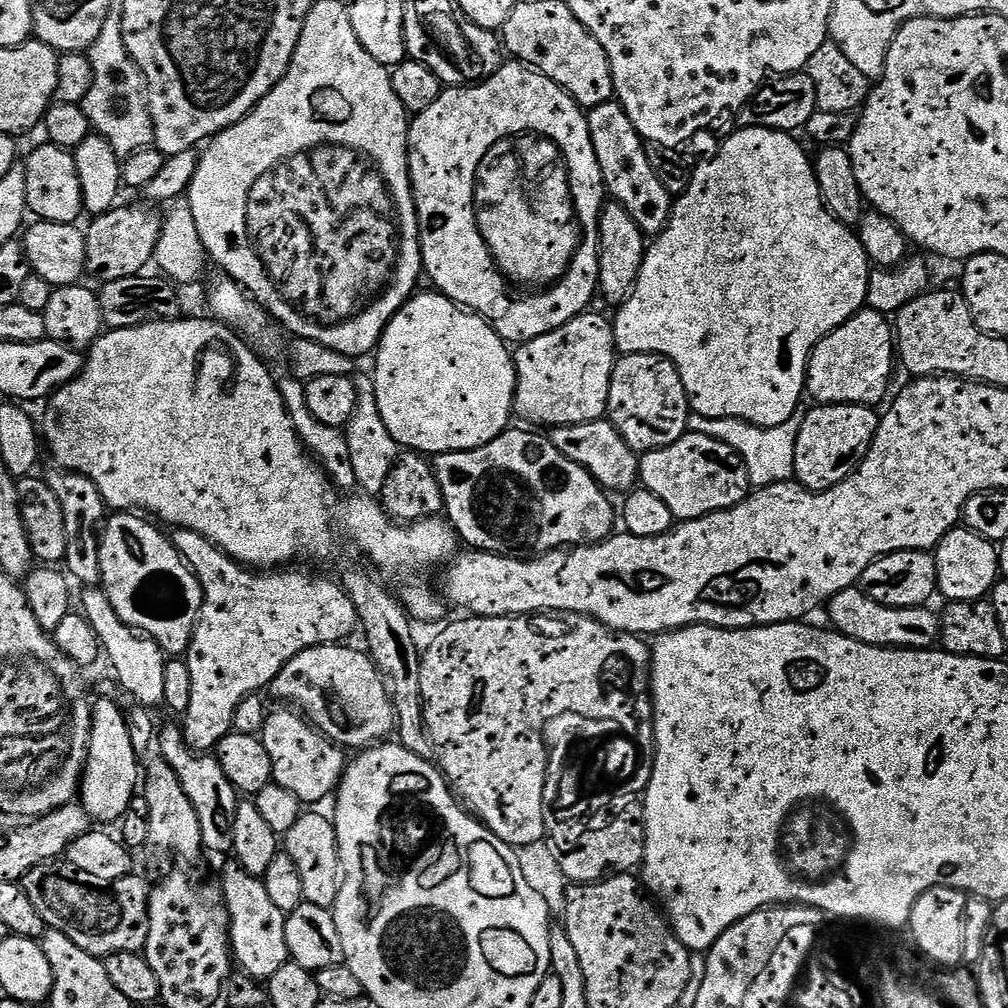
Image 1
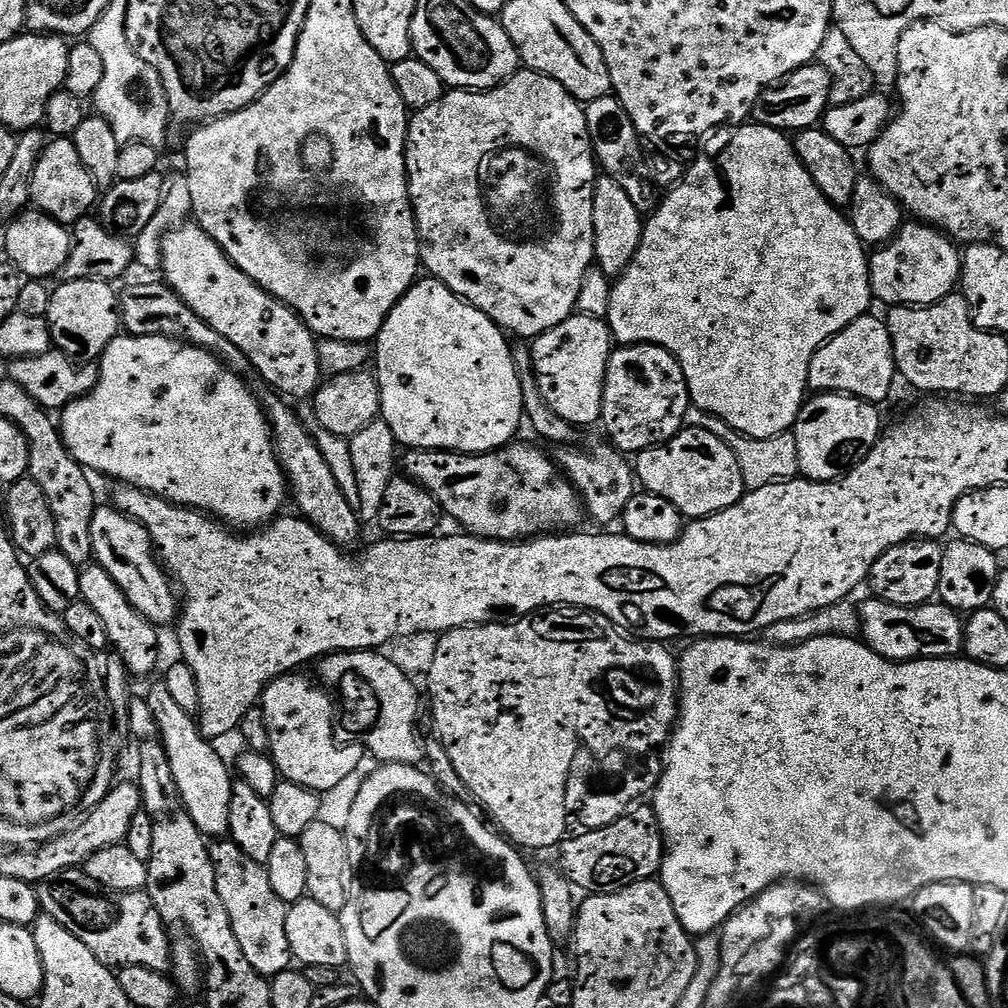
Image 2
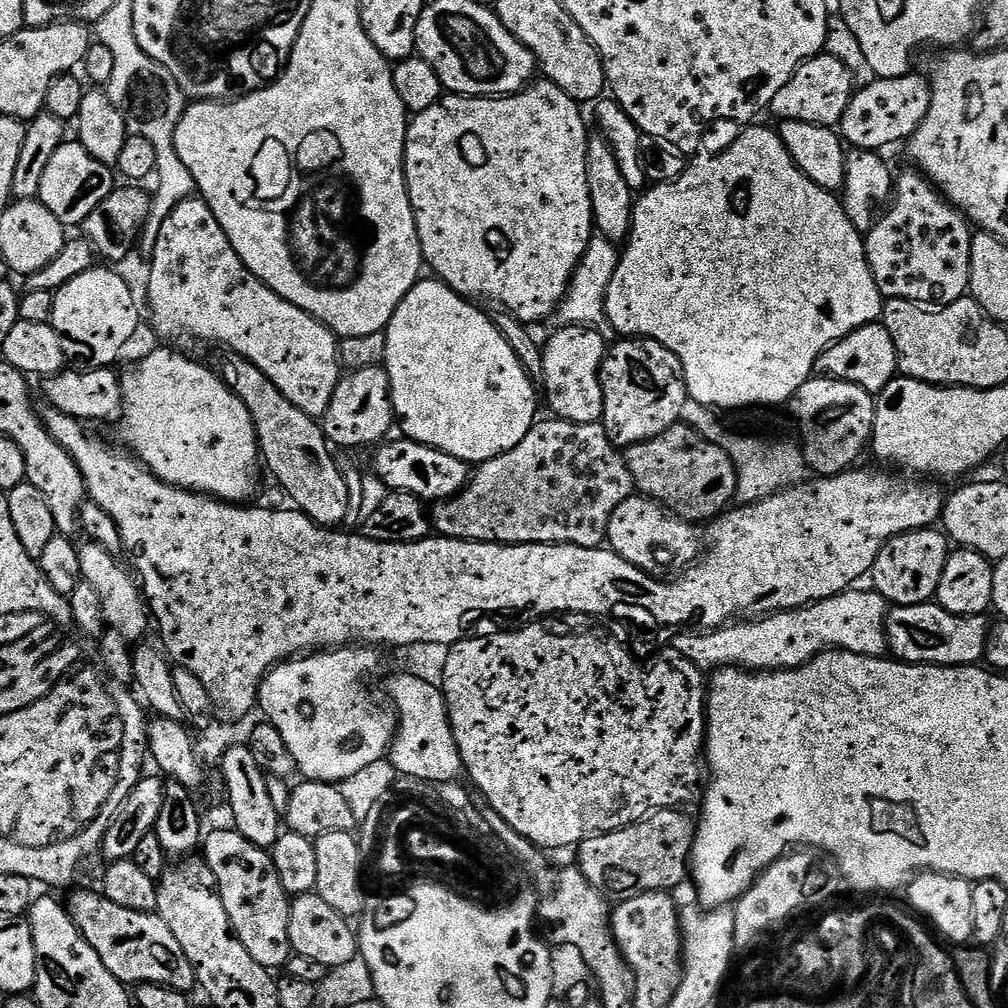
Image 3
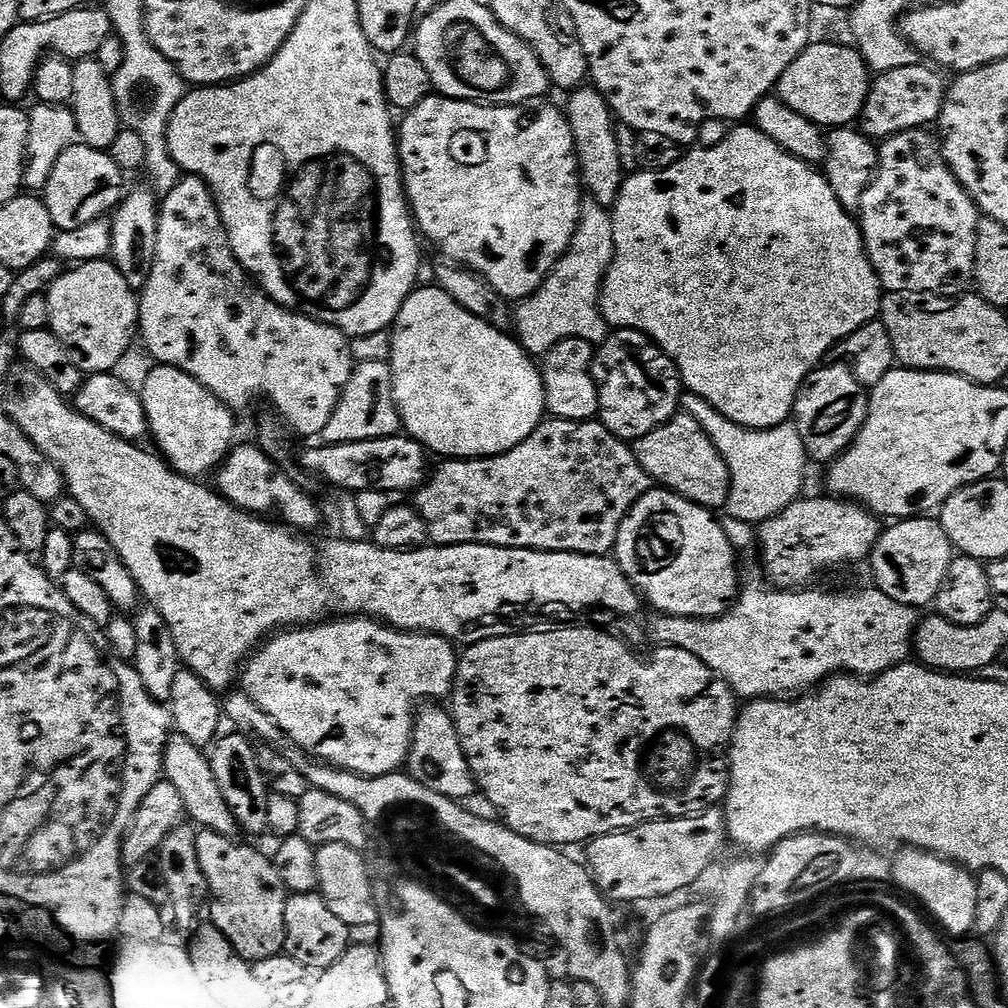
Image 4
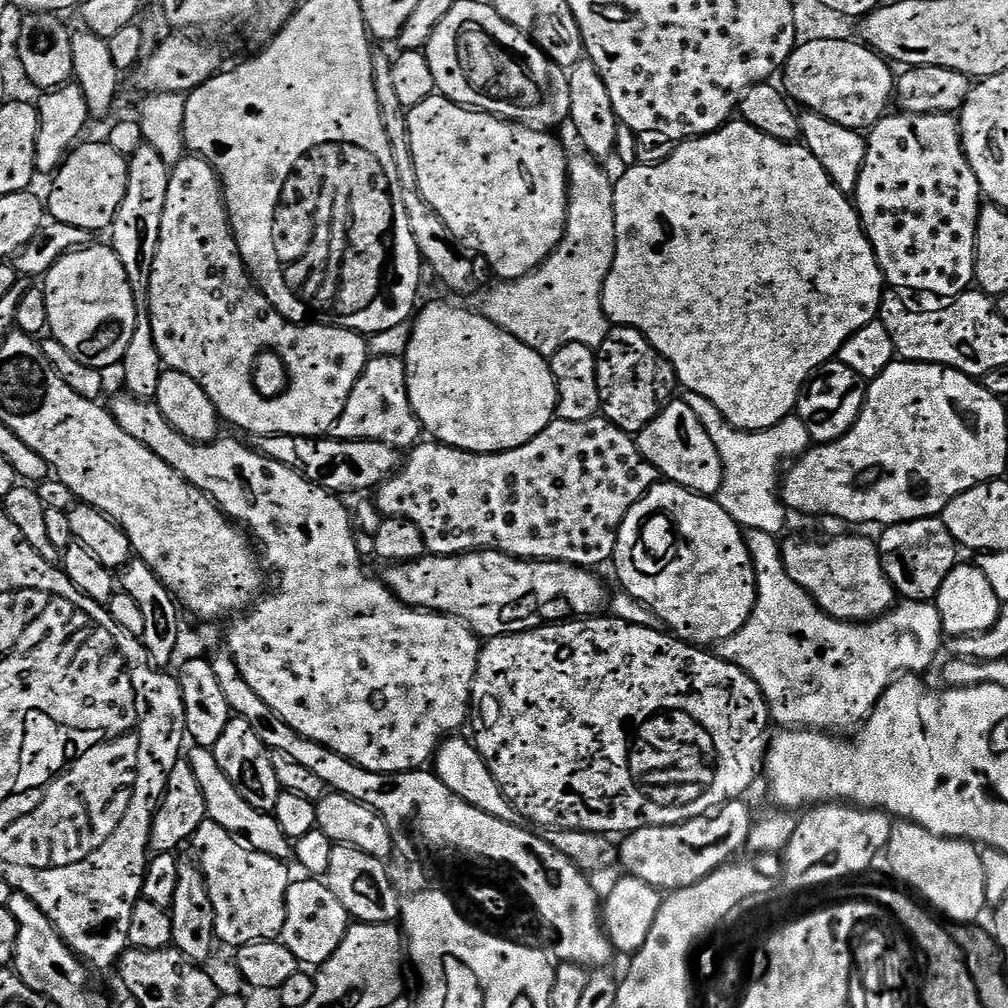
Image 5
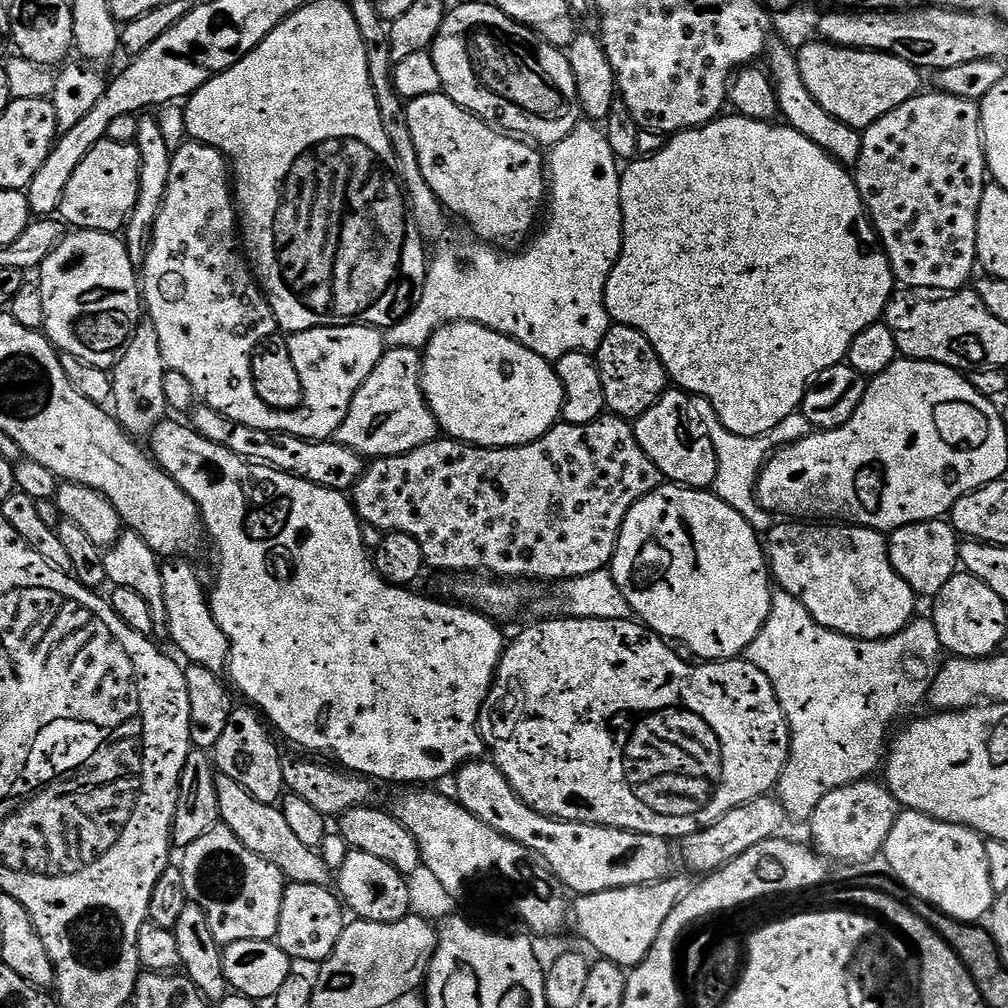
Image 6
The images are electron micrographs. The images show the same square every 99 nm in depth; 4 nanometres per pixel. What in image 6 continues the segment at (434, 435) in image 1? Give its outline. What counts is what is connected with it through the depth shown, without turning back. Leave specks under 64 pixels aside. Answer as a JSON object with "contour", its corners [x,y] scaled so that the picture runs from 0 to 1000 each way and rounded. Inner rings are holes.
{"contour":[[[455,317],[449,321],[440,321],[430,329],[429,334],[419,346],[419,360],[417,362],[417,381],[421,384],[421,397],[431,411],[436,428],[441,434],[456,437],[459,440],[474,444],[517,444],[520,440],[538,435],[547,425],[552,424],[560,407],[560,388],[558,379],[554,375],[551,364],[545,358],[539,357],[530,347],[518,343],[513,337],[494,331],[477,321]]]}

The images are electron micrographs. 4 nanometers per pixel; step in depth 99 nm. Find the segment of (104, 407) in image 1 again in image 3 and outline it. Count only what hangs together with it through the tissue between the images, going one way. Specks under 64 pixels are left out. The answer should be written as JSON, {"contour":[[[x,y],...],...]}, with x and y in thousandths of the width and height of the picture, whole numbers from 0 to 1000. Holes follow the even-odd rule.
{"contour":[[[159,343],[148,353],[143,353],[127,370],[119,373],[121,412],[119,433],[122,443],[156,472],[174,484],[184,484],[186,488],[197,488],[212,492],[227,500],[242,500],[254,488],[254,479],[260,468],[258,440],[254,438],[252,419],[248,407],[229,385],[202,361],[186,357],[179,349],[170,349],[170,344]]]}

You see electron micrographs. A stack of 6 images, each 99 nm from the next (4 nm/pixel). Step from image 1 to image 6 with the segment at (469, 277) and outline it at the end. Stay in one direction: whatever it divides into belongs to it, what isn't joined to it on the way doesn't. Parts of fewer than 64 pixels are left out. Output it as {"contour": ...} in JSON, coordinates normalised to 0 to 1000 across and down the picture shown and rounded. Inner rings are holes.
{"contour":[[[439,90],[404,100],[403,110],[407,137],[411,137],[419,177],[423,177],[427,188],[431,188],[449,215],[457,214],[480,240],[508,238],[511,234],[523,235],[533,225],[542,202],[542,159],[539,154],[532,152],[535,150],[527,142],[508,133],[497,133],[489,124],[454,105]]]}

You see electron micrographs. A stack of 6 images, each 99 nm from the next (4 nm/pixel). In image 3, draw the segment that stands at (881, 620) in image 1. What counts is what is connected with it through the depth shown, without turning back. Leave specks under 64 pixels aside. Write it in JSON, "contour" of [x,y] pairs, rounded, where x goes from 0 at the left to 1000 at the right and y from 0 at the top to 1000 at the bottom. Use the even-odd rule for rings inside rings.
{"contour":[[[928,597],[894,599],[881,604],[877,624],[884,650],[898,659],[963,659],[976,655],[982,615],[979,610],[947,611]]]}

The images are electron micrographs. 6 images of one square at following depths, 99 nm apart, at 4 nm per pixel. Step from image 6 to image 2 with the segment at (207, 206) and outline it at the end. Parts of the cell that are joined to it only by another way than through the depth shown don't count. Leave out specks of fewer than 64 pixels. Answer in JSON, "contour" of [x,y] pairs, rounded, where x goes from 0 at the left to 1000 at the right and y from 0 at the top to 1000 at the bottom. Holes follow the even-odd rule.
{"contour":[[[193,220],[180,222],[164,236],[161,256],[161,271],[163,270],[164,274],[162,277],[167,285],[179,293],[181,300],[185,300],[185,304],[188,304],[188,308],[192,308],[192,312],[196,312],[200,319],[212,323],[212,327],[216,327],[220,335],[228,335],[228,339],[232,339],[232,343],[236,343],[236,347],[240,347],[240,351],[248,355],[257,376],[262,376],[270,384],[267,386],[291,398],[305,398],[313,392],[313,387],[319,380],[313,342],[315,334],[307,327],[302,316],[292,307],[260,288],[260,284],[256,284],[240,268],[236,268],[236,264],[223,252],[220,244],[216,244],[216,240],[208,236],[204,228]]]}

